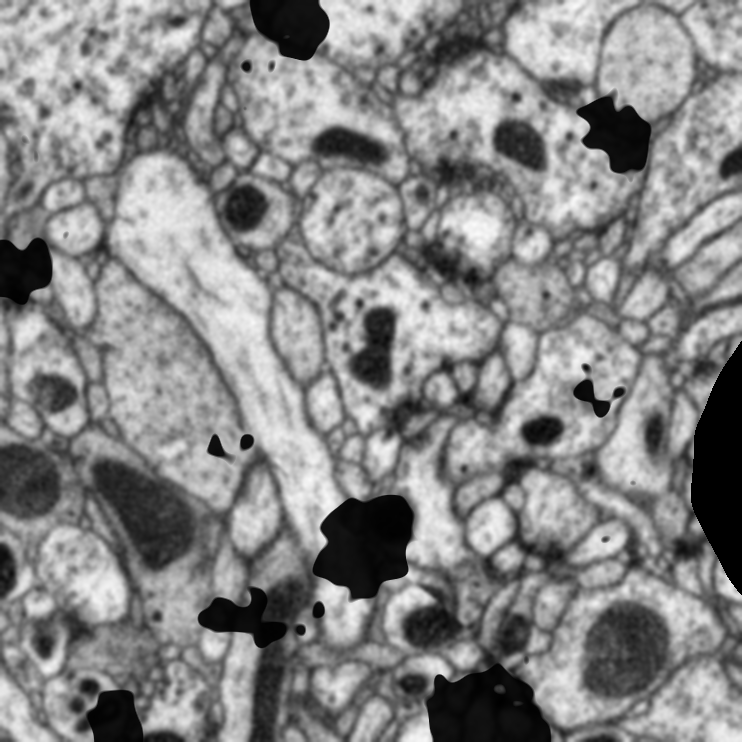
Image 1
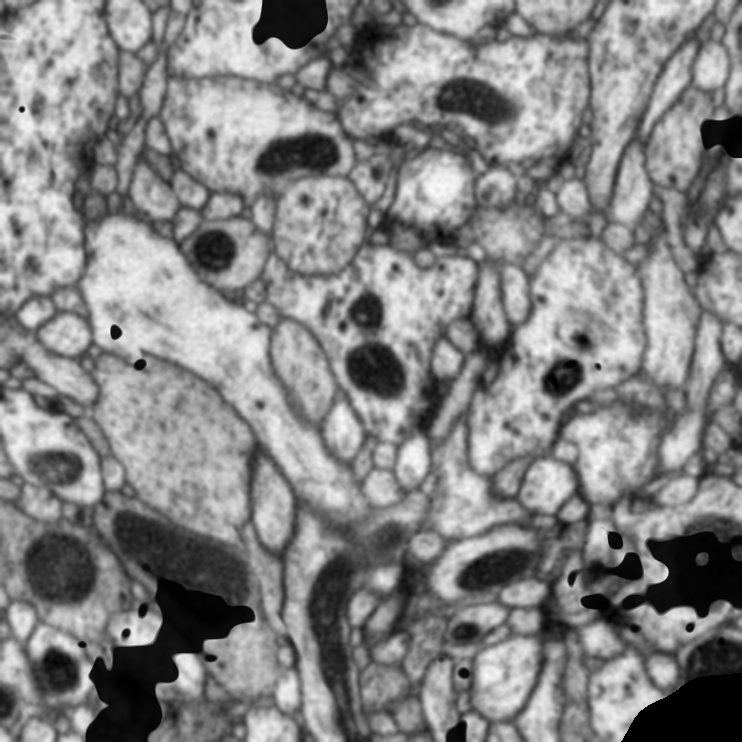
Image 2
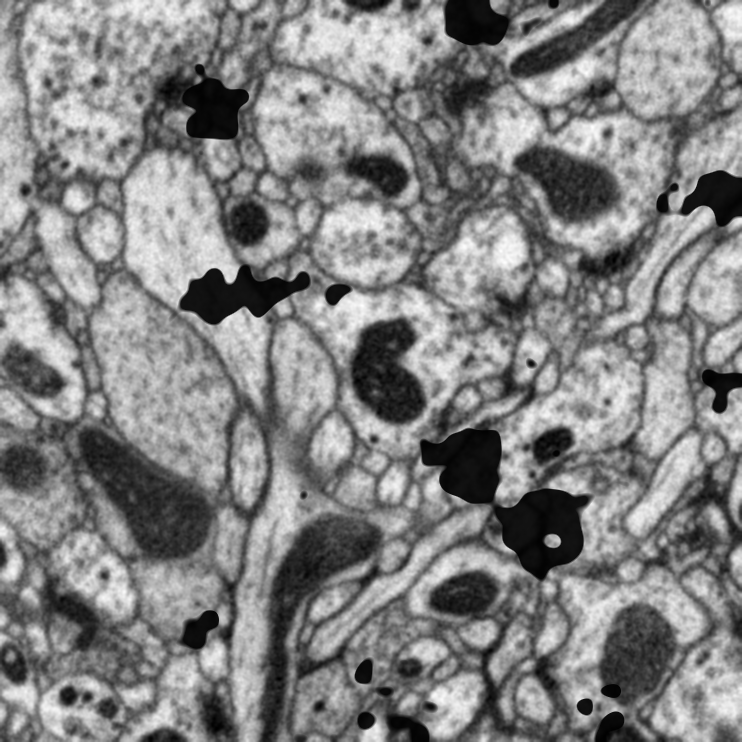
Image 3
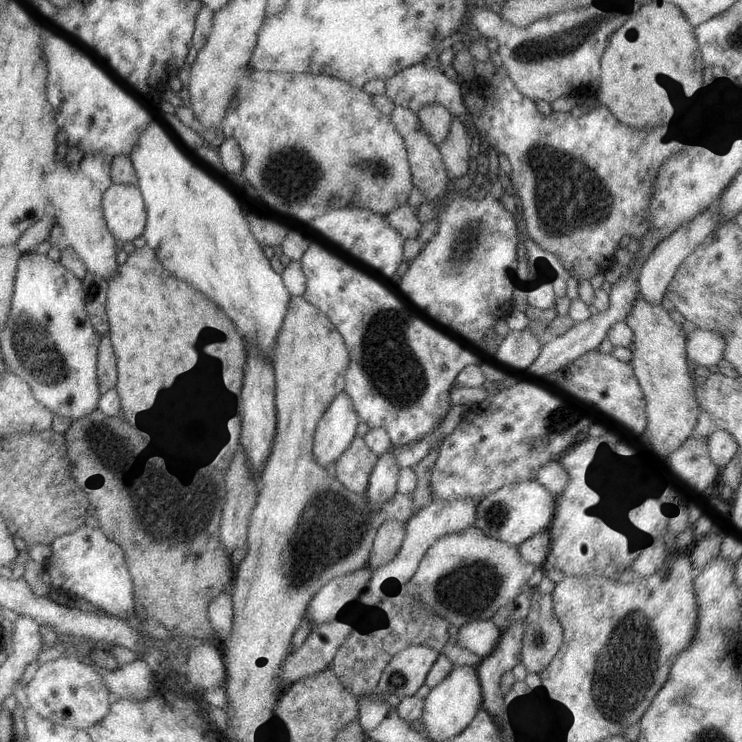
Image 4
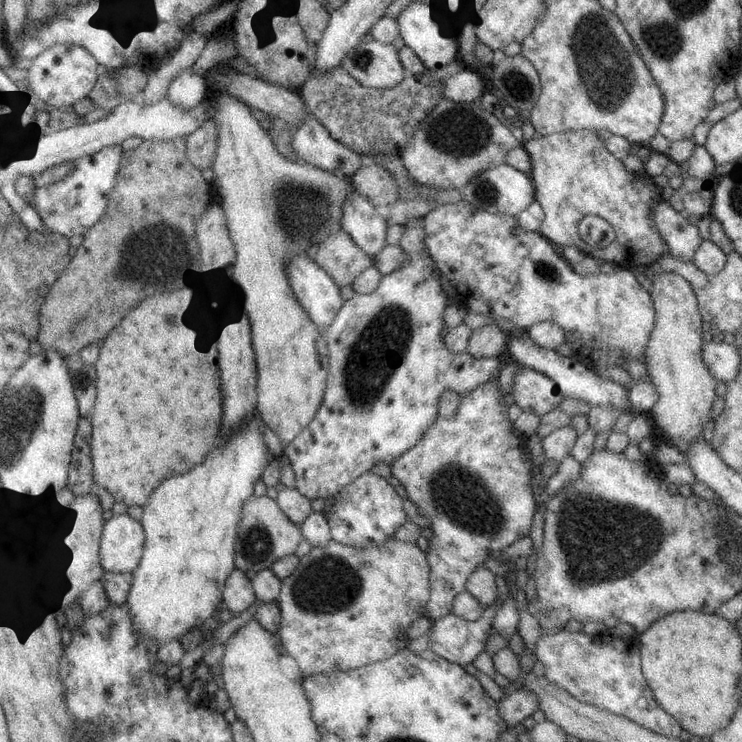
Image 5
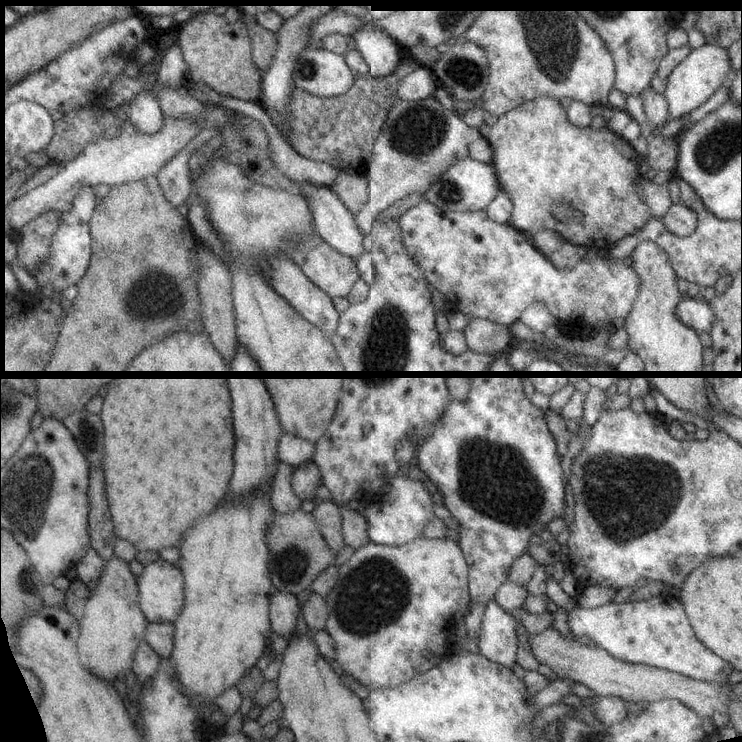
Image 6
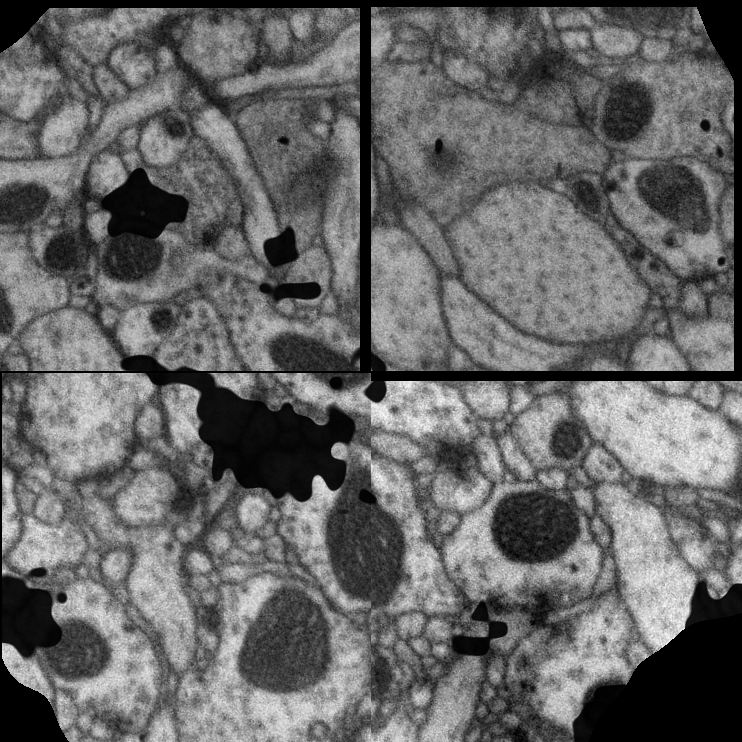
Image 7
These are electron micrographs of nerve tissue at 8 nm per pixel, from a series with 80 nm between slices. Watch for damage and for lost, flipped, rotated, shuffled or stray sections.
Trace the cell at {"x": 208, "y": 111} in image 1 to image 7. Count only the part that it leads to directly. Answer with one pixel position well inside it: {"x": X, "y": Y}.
{"x": 602, "y": 465}

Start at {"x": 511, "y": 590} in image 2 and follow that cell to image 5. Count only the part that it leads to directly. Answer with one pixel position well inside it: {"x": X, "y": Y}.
{"x": 467, "y": 84}

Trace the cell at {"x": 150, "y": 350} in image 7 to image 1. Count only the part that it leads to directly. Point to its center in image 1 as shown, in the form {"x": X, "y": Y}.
{"x": 492, "y": 523}

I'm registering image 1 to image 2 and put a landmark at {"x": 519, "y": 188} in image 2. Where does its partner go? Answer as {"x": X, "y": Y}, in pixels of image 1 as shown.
{"x": 556, "y": 256}

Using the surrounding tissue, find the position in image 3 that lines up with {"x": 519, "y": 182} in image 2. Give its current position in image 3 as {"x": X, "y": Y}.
{"x": 571, "y": 270}

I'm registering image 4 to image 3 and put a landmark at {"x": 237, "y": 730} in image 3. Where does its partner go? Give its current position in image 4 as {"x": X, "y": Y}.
{"x": 224, "y": 733}

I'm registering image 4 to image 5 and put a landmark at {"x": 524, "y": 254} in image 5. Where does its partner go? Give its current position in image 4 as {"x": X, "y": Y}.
{"x": 544, "y": 437}

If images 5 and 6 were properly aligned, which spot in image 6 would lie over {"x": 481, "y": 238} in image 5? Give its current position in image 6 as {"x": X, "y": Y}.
{"x": 448, "y": 240}

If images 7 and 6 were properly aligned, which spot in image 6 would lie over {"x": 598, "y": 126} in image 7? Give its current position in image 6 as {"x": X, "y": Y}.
{"x": 26, "y": 392}

